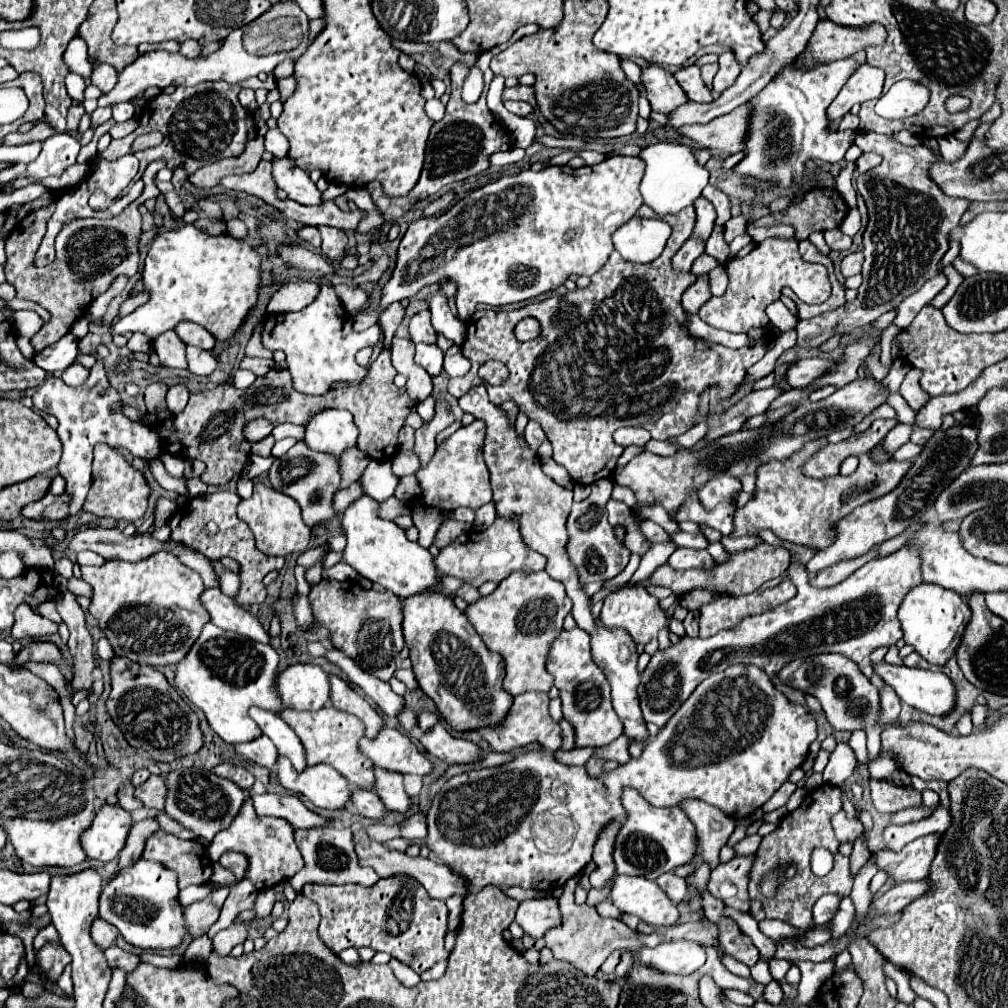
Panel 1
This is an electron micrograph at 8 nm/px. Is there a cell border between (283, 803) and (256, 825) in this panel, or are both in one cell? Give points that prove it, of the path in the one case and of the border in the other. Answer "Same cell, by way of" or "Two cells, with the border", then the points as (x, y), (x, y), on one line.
Two cells, with the border (247, 796), (253, 800), (255, 812), (259, 816), (270, 816), (286, 820), (294, 828)

